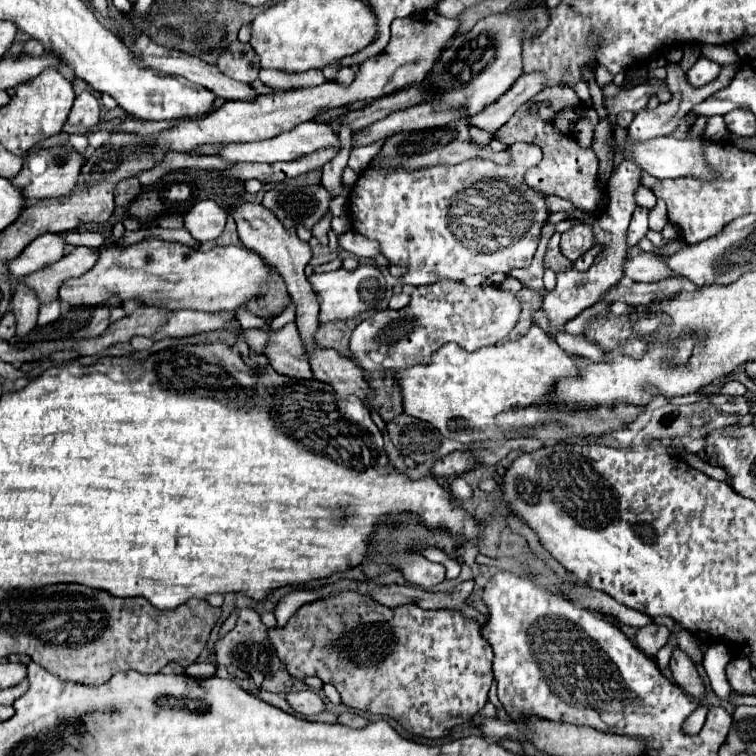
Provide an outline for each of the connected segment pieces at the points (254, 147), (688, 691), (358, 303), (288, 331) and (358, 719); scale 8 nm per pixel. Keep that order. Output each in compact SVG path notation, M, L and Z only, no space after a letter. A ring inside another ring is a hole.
M305 121L297 125L293 131L285 131L283 135L267 141L257 141L257 143L235 143L235 145L225 145L219 153L219 157L227 161L261 161L261 163L277 163L277 161L293 161L303 155L315 153L319 149L329 149L329 147L339 147L339 137L337 131L331 129L327 123L315 123L315 121Z
M675 649L673 651L673 657L671 657L671 663L669 663L669 669L673 673L673 679L675 683L685 691L685 695L689 695L695 703L699 703L703 697L705 697L705 685L695 669L695 665L691 663L691 659L681 651L681 649Z
M359 263L353 271L341 267L333 273L323 273L323 275L311 275L309 277L313 289L317 289L317 293L321 295L321 311L319 311L319 323L329 323L329 321L337 321L337 319L349 319L349 317L357 317L369 309L375 309L383 297L385 297L385 277L379 271L379 267L371 265L371 263Z
M287 323L281 331L271 333L265 355L269 357L271 367L281 375L293 379L313 379L309 353L295 323Z
M343 713L337 717L337 723L341 725L347 725L347 727L353 727L353 729L361 729L361 727L367 727L369 721L363 719L361 715L355 715L355 713Z

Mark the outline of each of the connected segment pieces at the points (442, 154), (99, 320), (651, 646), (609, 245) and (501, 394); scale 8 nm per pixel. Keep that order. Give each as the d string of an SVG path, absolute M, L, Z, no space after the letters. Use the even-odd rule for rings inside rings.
M457 119L451 121L447 127L433 127L433 129L423 129L423 131L411 131L411 133L399 133L387 139L379 155L373 159L373 165L383 165L387 169L395 167L405 167L405 169L421 169L421 167L431 167L431 165L441 165L441 163L461 163L469 159L489 159L493 163L509 163L511 155L509 151L491 151L485 145L477 145L471 141L469 135L469 123L467 119Z
M99 307L95 311L91 323L85 329L77 331L73 337L75 339L85 339L85 337L97 337L97 335L101 335L109 327L109 317L111 317L111 311L107 307Z
M651 623L637 631L637 645L647 655L655 655L655 649L661 649L667 643L669 635L671 635L671 631L667 627Z
M623 159L621 165L617 167L617 171L611 175L607 189L609 189L609 205L607 205L607 213L603 213L599 217L599 243L605 245L605 251L595 259L593 267L589 271L567 271L563 275L557 275L557 287L555 291L547 293L543 299L543 309L549 315L549 321L553 325L555 331L563 329L563 325L573 319L575 315L579 315L583 309L595 305L601 295L609 289L615 287L617 281L623 277L623 259L627 257L627 245L625 245L625 235L627 235L627 227L631 221L631 215L637 207L635 203L635 189L639 187L639 167L635 167L633 161Z
M531 325L529 333L517 341L481 347L473 353L455 347L455 343L449 343L433 355L429 365L415 365L411 369L399 371L397 375L403 395L403 409L407 415L431 423L441 431L443 437L457 439L461 443L473 443L483 441L491 431L495 433L495 417L499 413L533 405L547 405L547 399L553 399L551 389L557 385L557 381L563 377L577 377L579 367L551 337L547 337L539 327Z

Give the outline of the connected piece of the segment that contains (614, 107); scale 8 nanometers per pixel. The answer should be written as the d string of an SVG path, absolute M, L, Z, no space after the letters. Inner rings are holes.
M637 85L631 89L621 89L615 97L603 97L603 107L607 109L607 113L621 113L621 111L639 111L647 107L649 95L657 93L659 85Z

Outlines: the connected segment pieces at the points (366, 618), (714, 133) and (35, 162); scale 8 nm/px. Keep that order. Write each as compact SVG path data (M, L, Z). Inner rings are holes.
M341 593L335 599L329 597L303 605L283 629L269 629L269 635L291 677L321 677L323 683L337 687L347 707L393 717L409 733L429 739L445 737L455 725L473 719L487 703L487 693L493 683L493 649L481 637L481 625L465 619L459 611L425 611L419 605L389 609L371 597Z
M713 115L707 119L707 129L705 129L705 137L711 139L711 141L719 141L727 135L727 127L725 127L725 121L723 117L719 115Z
M59 143L59 145L47 147L47 149L39 149L36 153L29 153L23 159L23 169L13 179L13 183L21 185L25 191L25 197L29 197L29 199L65 197L65 195L73 193L81 167L83 167L83 155L77 153L71 147L71 143Z

